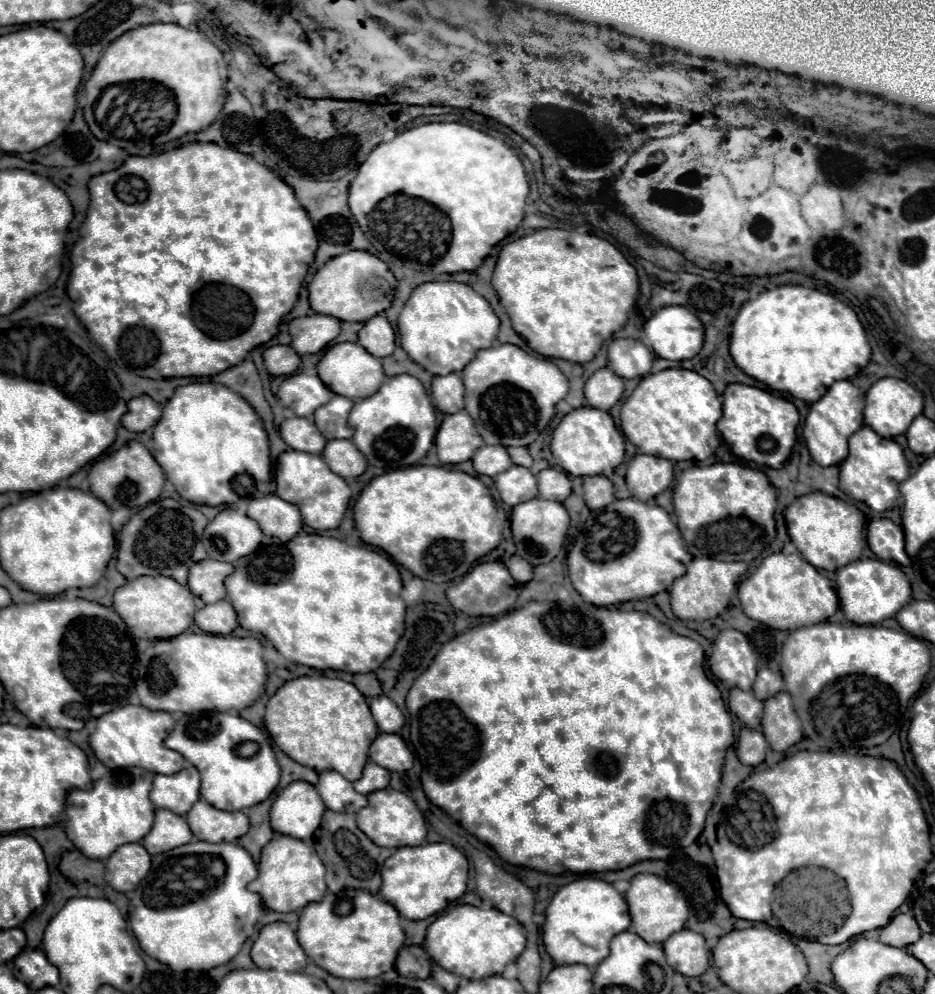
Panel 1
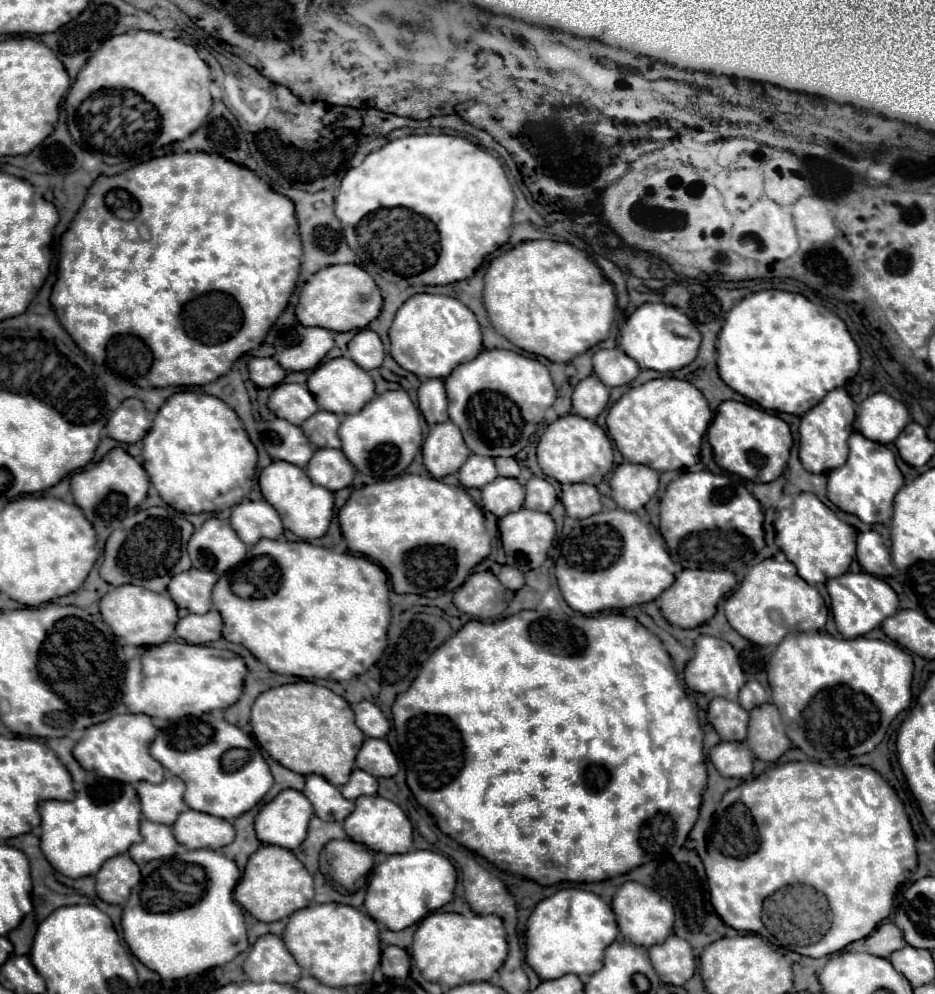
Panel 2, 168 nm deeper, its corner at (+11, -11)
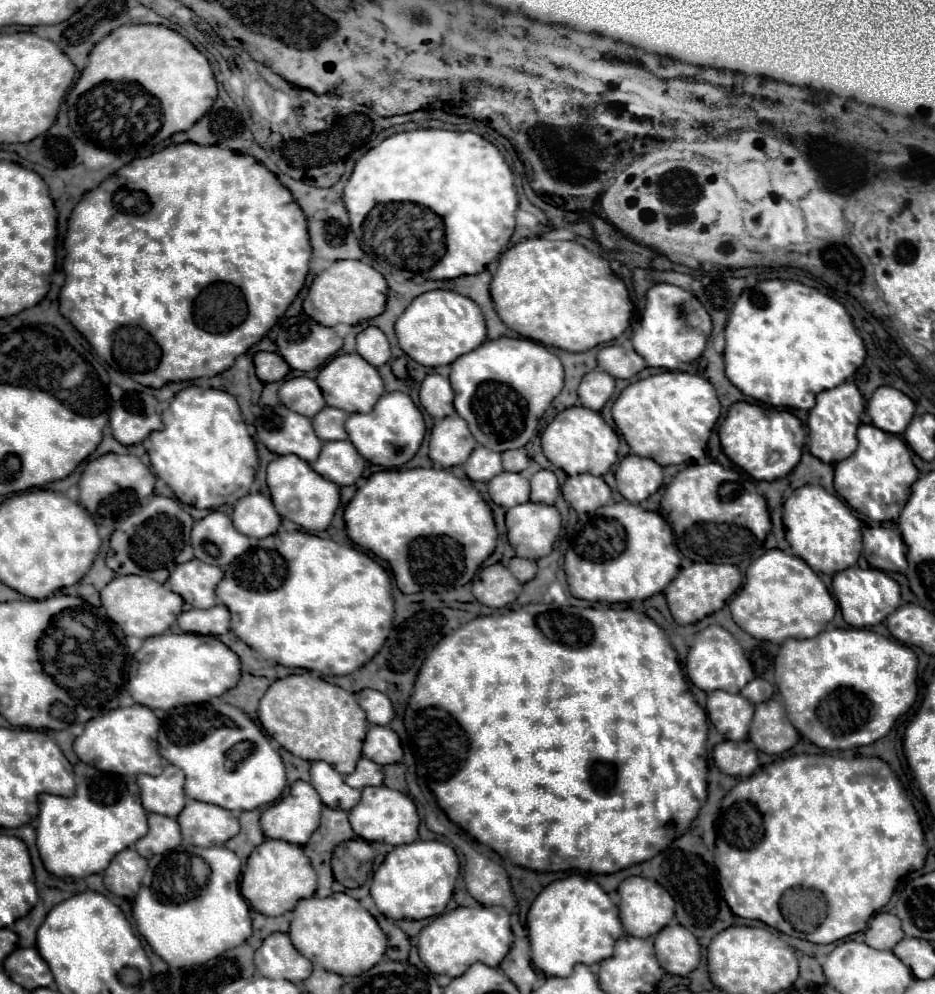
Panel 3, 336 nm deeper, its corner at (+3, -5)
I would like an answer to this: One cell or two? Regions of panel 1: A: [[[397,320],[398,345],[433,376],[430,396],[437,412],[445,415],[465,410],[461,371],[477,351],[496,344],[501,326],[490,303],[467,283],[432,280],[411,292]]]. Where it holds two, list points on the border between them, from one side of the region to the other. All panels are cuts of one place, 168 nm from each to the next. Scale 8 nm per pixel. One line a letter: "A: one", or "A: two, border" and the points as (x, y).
A: two, border (460, 374), (458, 372), (449, 372), (433, 376)

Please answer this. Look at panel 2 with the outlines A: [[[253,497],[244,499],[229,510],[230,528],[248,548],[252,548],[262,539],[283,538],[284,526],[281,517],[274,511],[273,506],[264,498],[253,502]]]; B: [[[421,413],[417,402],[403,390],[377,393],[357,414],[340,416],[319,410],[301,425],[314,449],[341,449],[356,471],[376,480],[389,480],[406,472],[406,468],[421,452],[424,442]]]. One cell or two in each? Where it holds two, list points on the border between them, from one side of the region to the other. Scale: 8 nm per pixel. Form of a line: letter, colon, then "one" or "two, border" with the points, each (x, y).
A: one
B: two, border (342, 417), (336, 432), (340, 439), (340, 448)

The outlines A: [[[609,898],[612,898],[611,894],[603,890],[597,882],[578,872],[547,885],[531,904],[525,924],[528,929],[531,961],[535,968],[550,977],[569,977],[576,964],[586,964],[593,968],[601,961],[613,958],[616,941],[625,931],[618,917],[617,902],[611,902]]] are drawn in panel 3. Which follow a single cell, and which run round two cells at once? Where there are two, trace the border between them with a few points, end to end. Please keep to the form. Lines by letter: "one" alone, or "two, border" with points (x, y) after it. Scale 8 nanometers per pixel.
A: one

